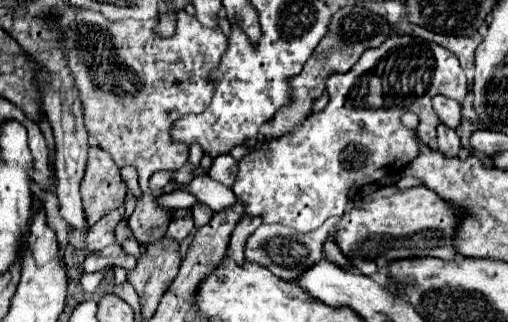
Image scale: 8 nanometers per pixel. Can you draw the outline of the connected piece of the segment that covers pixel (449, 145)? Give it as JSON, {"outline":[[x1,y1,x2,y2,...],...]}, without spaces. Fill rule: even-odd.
{"outline":[[440,124,438,126,438,152,444,154,446,158,452,158,458,154,458,148,460,148,458,134,452,128]]}

